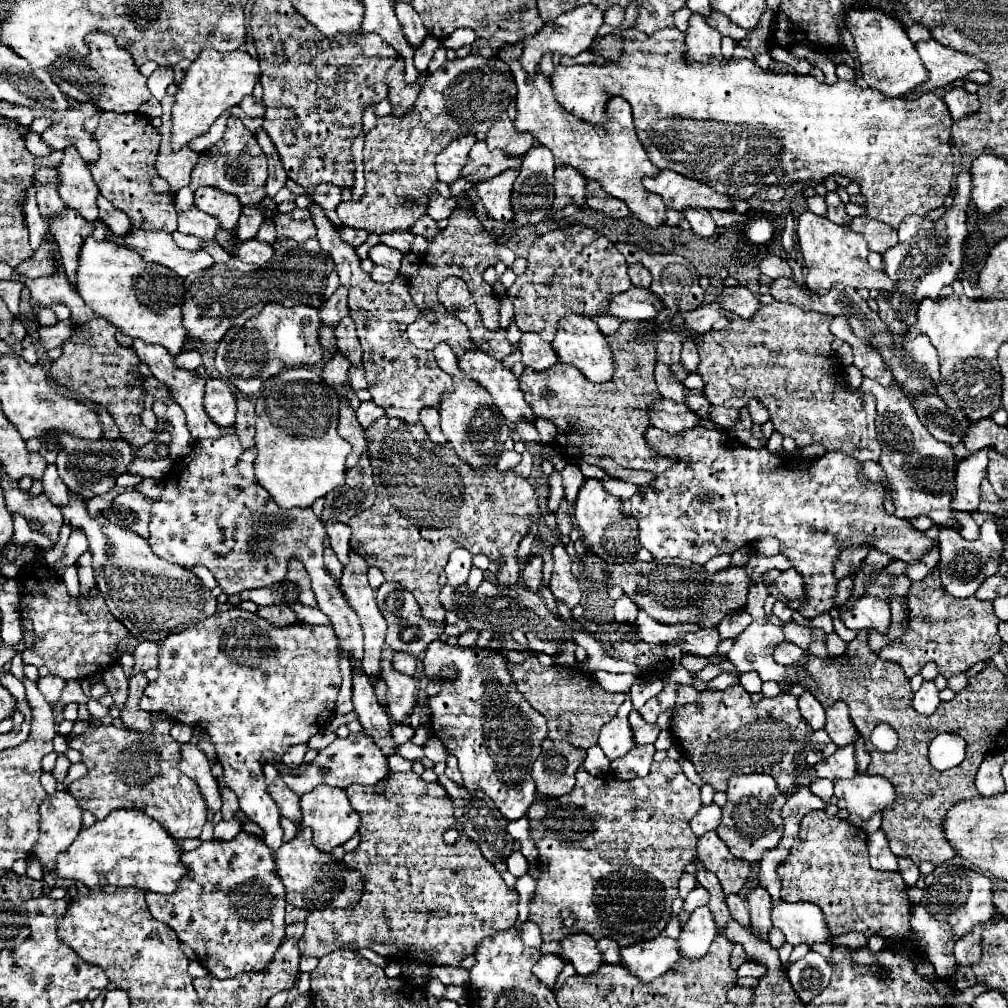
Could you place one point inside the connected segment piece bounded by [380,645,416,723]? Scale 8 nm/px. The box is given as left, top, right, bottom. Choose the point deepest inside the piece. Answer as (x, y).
(400, 689)

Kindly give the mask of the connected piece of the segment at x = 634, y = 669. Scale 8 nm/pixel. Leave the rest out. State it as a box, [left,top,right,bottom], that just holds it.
[571,618,642,673]

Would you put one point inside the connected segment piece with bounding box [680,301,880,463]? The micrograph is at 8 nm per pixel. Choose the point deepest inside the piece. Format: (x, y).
(784, 357)

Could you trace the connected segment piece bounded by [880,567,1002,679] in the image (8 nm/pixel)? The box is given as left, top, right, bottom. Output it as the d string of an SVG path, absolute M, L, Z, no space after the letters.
M938 567L932 569L922 581L914 581L908 595L908 631L902 639L892 641L880 651L882 659L900 663L904 675L912 679L926 663L936 663L940 673L950 679L964 673L978 661L986 661L1000 653L1002 639L998 635L998 617L994 615L990 601L980 601L974 595L968 599L956 599L948 595L940 583Z

